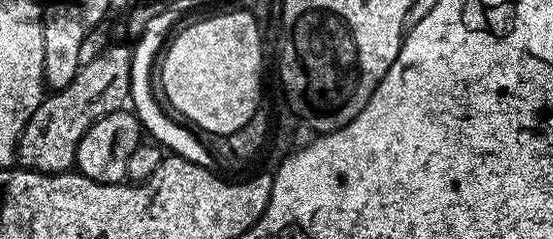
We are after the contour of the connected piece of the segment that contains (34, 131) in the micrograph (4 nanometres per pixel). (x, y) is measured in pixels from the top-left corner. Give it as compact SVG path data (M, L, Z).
M111 42L92 62L83 64L82 68L72 78L68 86L51 91L49 95L42 99L40 106L28 118L24 130L18 139L16 149L16 160L23 168L30 168L34 172L69 172L75 167L74 159L80 138L92 127L97 120L104 118L108 114L119 111L123 107L122 103L130 100L130 71L132 70L132 48L128 43L117 44Z

